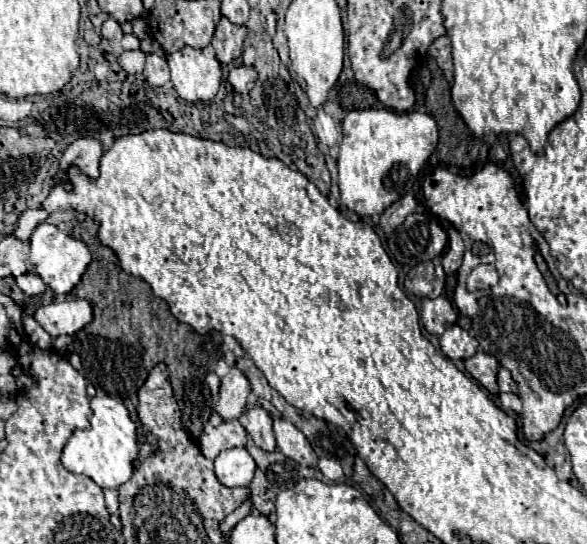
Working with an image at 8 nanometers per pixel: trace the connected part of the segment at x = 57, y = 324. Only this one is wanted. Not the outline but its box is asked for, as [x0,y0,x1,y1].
[33,298,93,338]

